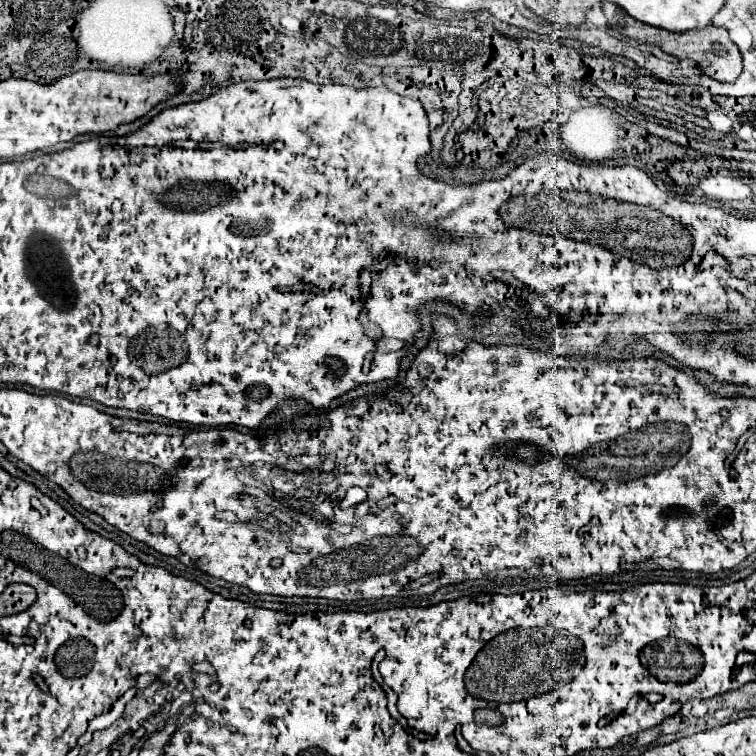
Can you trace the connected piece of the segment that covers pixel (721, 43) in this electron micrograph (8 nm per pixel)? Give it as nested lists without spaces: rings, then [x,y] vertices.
[[[604,3],[602,5],[604,15],[608,19],[608,25],[616,31],[620,31],[624,37],[642,41],[642,43],[654,43],[658,45],[662,51],[676,55],[676,57],[684,57],[684,59],[694,59],[698,69],[722,83],[732,83],[738,79],[738,75],[742,73],[742,55],[738,51],[738,47],[732,43],[730,35],[726,29],[708,25],[708,29],[700,29],[700,33],[664,33],[664,29],[652,29],[650,25],[640,25],[640,21],[634,21],[632,17],[628,17],[628,13],[624,13],[618,5],[614,7],[612,3]]]

